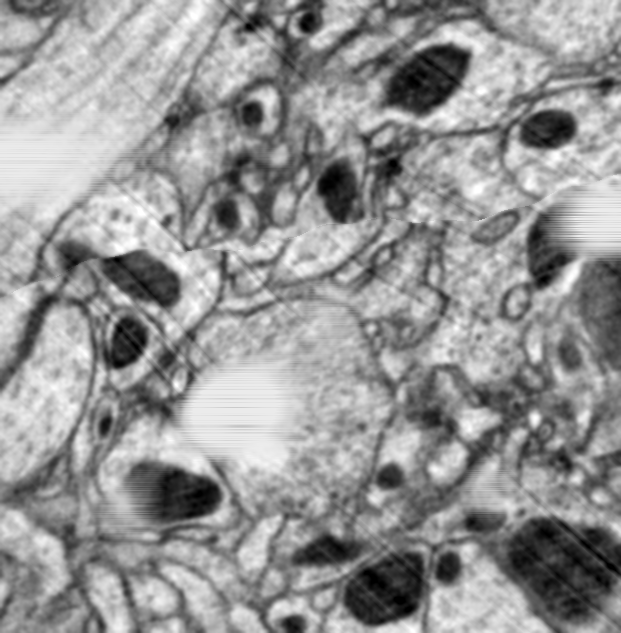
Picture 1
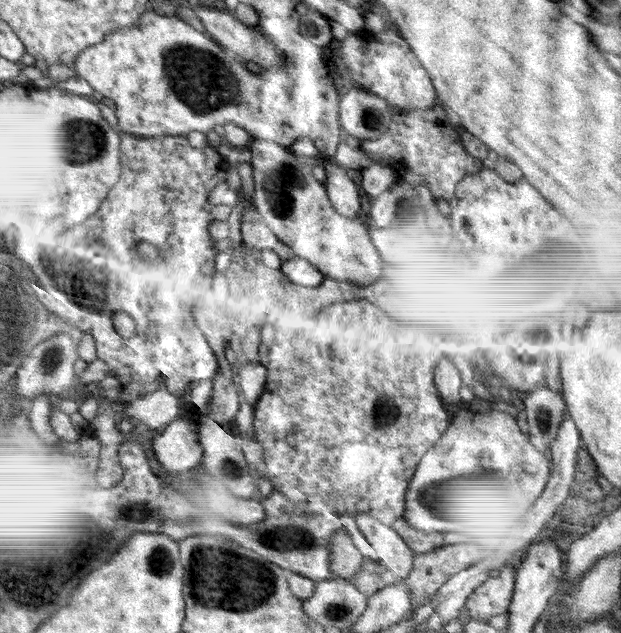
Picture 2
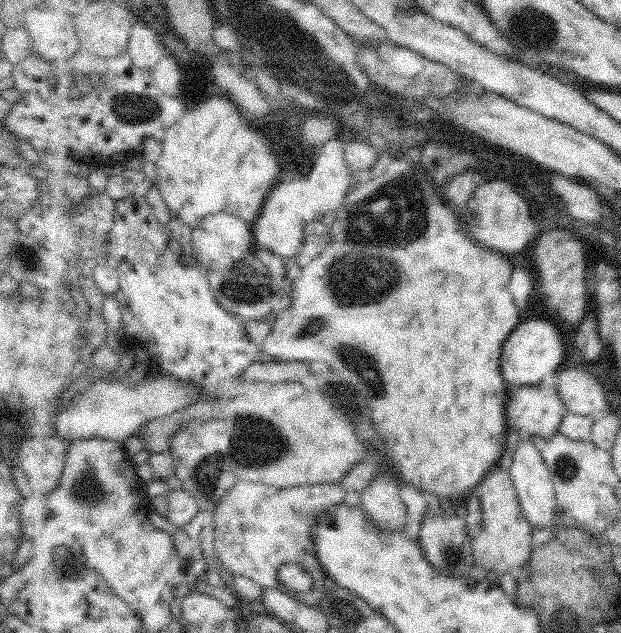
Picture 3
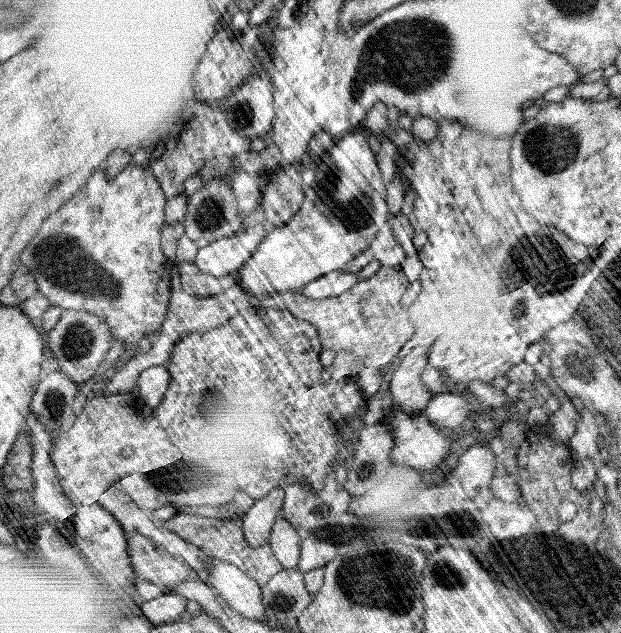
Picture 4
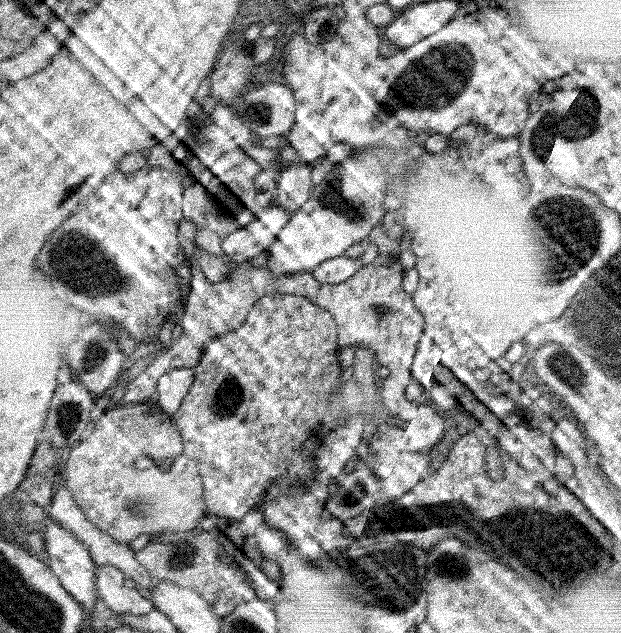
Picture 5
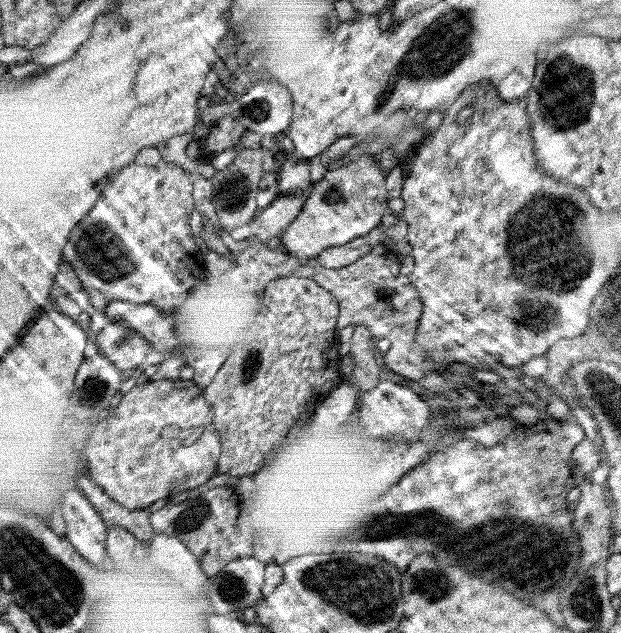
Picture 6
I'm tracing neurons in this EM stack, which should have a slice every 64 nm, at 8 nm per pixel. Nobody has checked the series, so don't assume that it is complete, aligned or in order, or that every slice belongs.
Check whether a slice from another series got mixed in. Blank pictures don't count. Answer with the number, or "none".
3

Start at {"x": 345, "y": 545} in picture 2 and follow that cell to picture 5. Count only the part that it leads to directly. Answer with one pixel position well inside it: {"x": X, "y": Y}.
{"x": 265, "y": 576}

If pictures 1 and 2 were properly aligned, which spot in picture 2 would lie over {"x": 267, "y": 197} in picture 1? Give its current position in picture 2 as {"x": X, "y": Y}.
{"x": 361, "y": 196}

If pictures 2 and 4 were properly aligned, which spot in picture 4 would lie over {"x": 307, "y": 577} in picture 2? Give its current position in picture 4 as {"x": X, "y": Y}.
{"x": 311, "y": 571}

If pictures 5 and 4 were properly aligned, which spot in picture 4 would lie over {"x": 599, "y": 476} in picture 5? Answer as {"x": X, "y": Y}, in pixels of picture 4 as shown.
{"x": 616, "y": 497}

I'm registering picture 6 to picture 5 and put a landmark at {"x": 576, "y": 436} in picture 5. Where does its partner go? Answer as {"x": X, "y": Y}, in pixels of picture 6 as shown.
{"x": 596, "y": 450}

